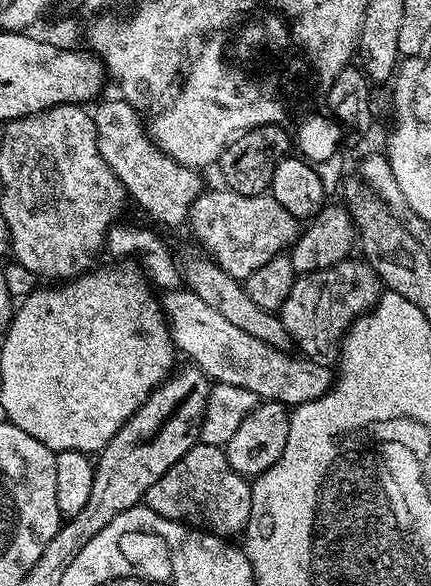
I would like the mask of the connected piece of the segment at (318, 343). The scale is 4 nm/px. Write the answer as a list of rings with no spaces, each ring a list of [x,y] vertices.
[[[348,258],[337,262],[337,266],[329,266],[325,270],[296,275],[293,290],[289,290],[289,298],[285,298],[285,302],[280,306],[277,315],[282,320],[285,330],[289,330],[294,347],[302,355],[315,364],[331,366],[339,359],[339,349],[343,337],[347,335],[351,325],[374,308],[384,291],[384,286],[379,281],[379,276],[373,270],[373,266],[369,266],[367,261],[362,258]]]

